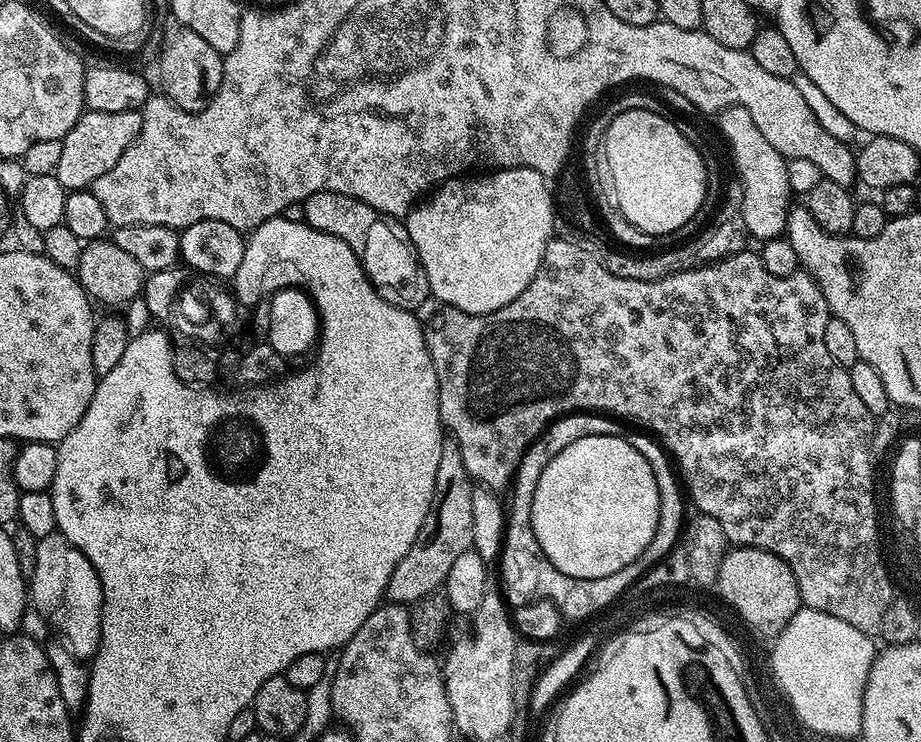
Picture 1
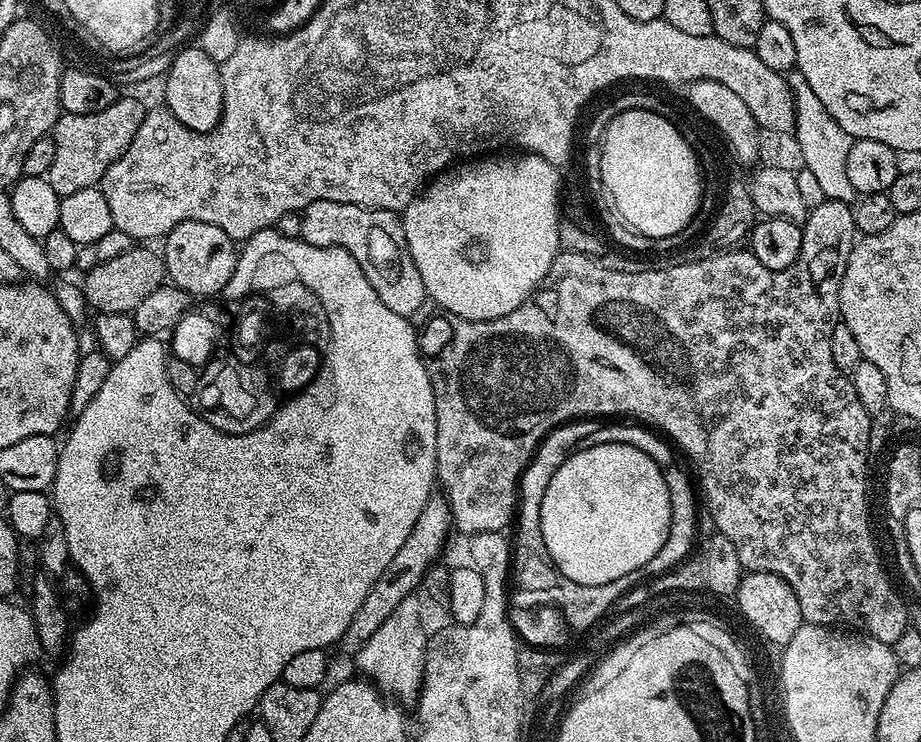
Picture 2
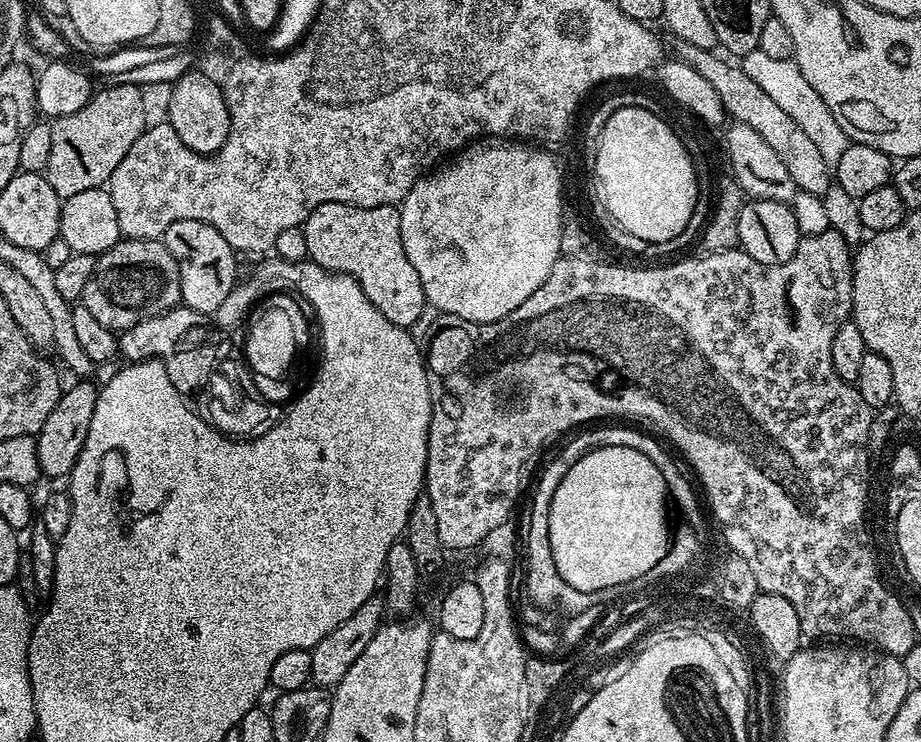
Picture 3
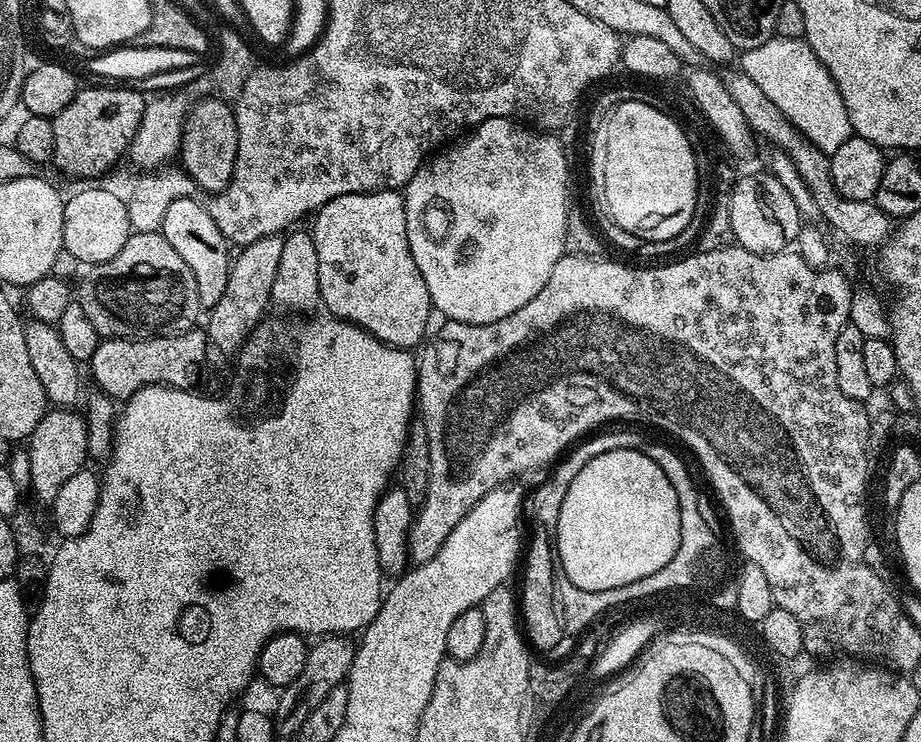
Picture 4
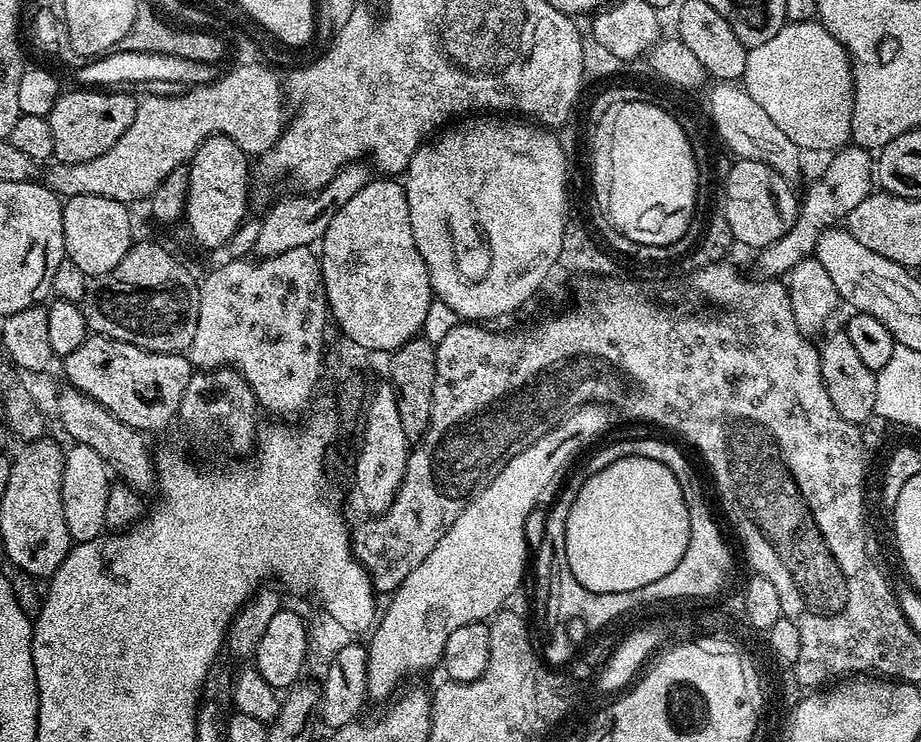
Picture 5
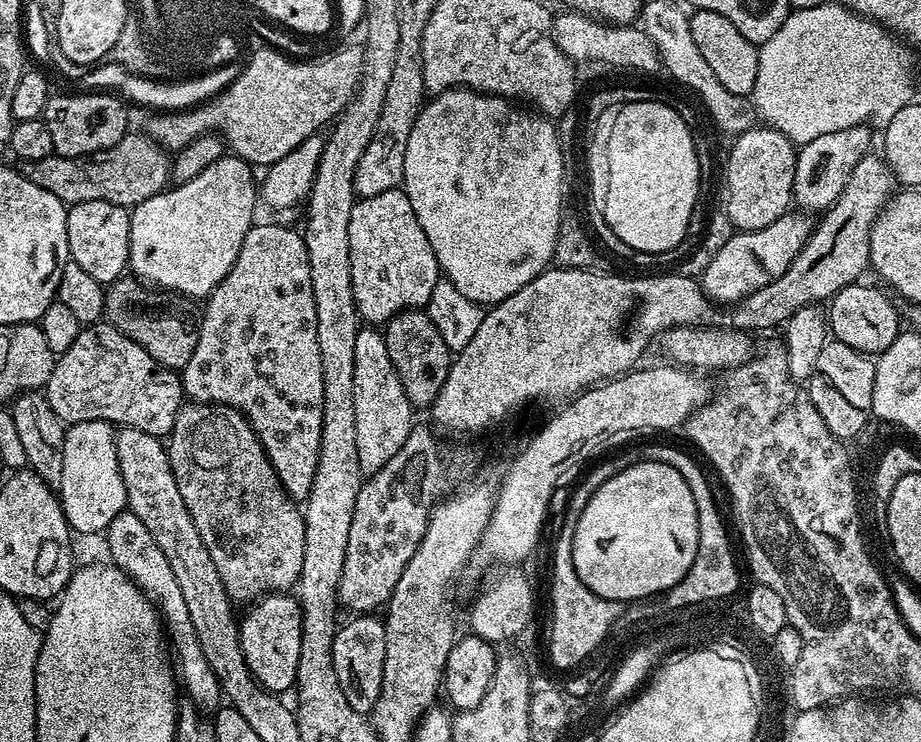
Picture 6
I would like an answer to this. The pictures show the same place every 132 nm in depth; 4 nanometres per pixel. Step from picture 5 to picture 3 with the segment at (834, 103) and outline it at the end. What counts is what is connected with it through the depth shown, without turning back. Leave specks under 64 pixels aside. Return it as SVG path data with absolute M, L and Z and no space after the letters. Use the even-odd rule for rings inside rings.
M757 50L747 52L742 57L742 67L746 74L750 74L750 78L754 78L754 82L758 82L758 86L762 86L762 90L766 90L766 94L770 94L771 100L784 113L790 114L790 118L802 126L802 131L814 141L814 146L818 146L822 158L826 158L829 166L835 166L838 158L846 154L850 141L842 126L838 126L838 118L830 114L830 106L822 102L822 94L818 94L818 90L806 82L806 74L802 74L800 64L795 59L770 58Z

